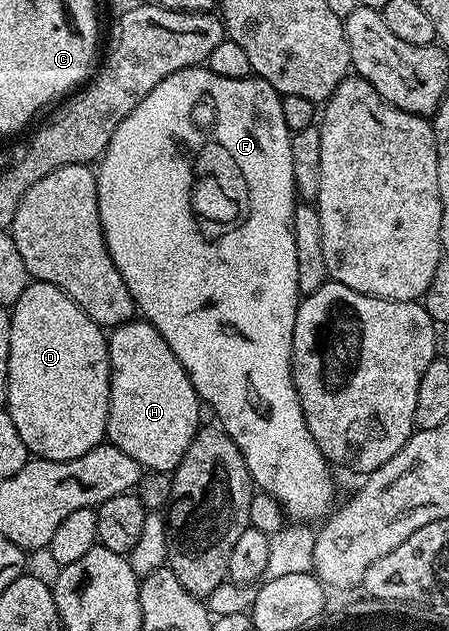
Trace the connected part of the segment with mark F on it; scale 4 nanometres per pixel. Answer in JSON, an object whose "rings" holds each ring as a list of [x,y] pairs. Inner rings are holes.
{"rings":[[[205,64],[171,72],[171,76],[167,76],[167,80],[159,80],[159,84],[155,84],[155,88],[151,88],[151,92],[147,92],[147,96],[143,96],[135,108],[131,108],[127,120],[115,128],[95,173],[101,231],[111,260],[115,260],[115,268],[119,268],[119,276],[123,276],[123,284],[127,284],[140,317],[152,324],[163,340],[167,340],[171,352],[175,352],[179,364],[183,364],[198,398],[208,409],[209,406],[213,409],[220,429],[231,436],[231,440],[235,440],[239,452],[243,452],[243,460],[253,478],[254,487],[260,493],[276,498],[290,519],[301,524],[313,524],[324,519],[334,509],[334,471],[307,428],[307,420],[303,416],[301,401],[293,383],[293,333],[299,301],[299,260],[295,260],[293,213],[299,205],[299,199],[291,168],[291,131],[287,120],[283,120],[281,100],[282,95],[277,93],[274,86],[256,76],[227,80],[227,76],[212,74]]]}

